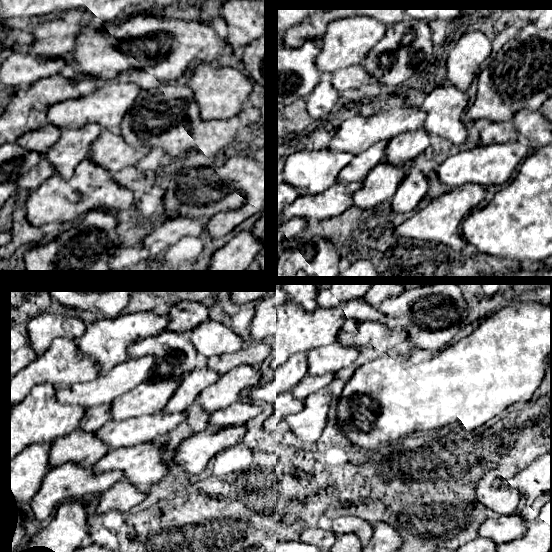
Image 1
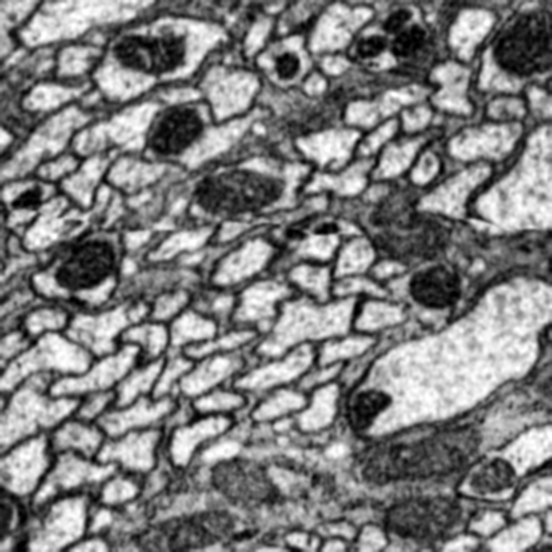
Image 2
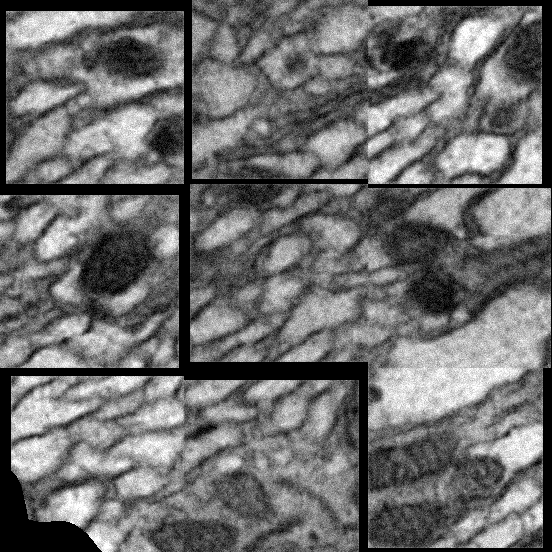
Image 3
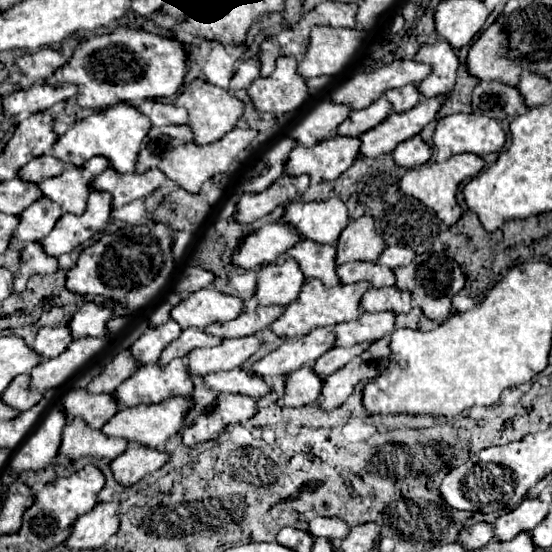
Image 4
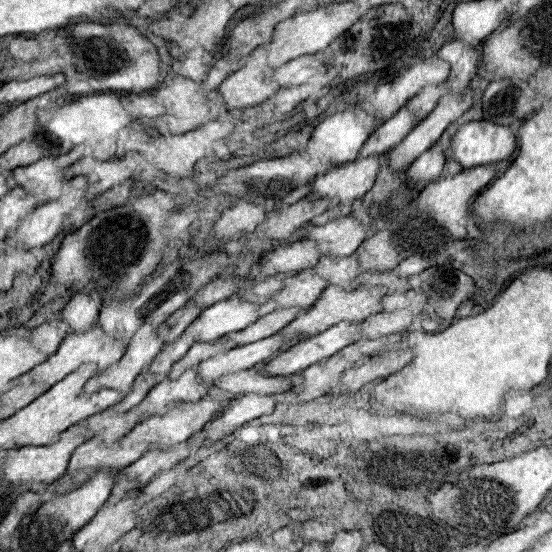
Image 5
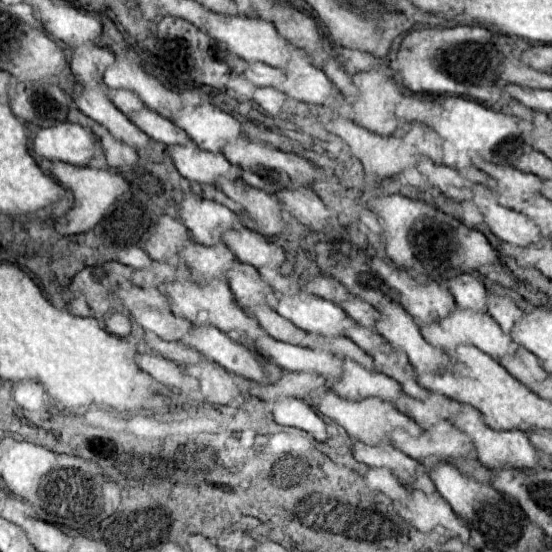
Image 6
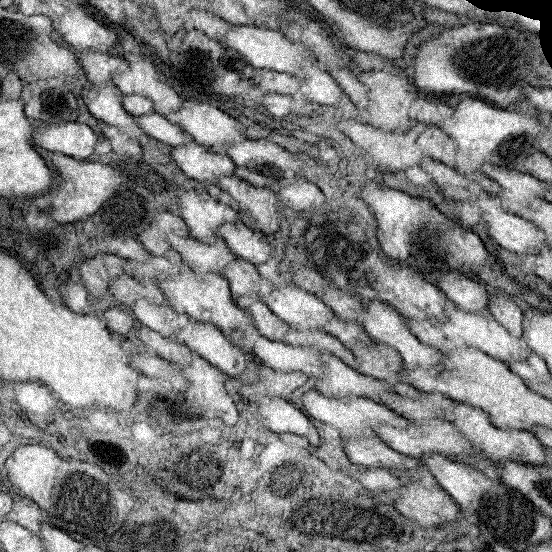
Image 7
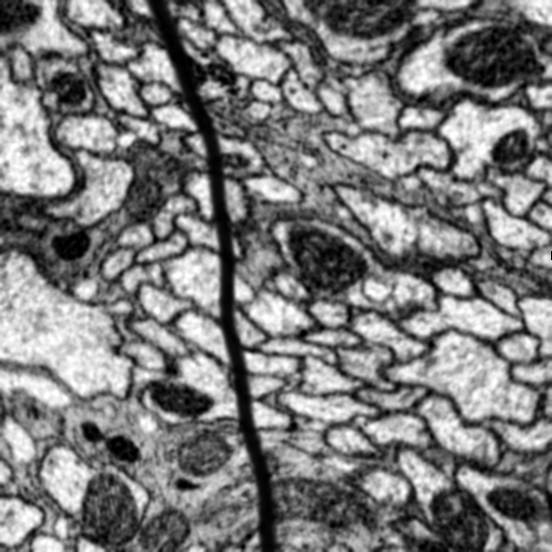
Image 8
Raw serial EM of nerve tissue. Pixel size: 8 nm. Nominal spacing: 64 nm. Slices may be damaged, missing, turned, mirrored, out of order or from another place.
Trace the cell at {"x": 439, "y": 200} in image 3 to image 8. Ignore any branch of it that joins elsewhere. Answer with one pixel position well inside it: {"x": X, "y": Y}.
{"x": 106, "y": 187}

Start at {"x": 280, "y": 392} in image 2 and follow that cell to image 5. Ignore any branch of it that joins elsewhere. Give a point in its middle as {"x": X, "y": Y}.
{"x": 321, "y": 379}

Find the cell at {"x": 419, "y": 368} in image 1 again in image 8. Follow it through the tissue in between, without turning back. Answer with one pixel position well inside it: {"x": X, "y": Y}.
{"x": 13, "y": 315}

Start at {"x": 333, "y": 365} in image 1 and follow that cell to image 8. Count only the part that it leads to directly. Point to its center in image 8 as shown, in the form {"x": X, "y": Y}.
{"x": 164, "y": 307}

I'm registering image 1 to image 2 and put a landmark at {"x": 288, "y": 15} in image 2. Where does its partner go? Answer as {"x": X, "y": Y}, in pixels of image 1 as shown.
{"x": 289, "y": 32}

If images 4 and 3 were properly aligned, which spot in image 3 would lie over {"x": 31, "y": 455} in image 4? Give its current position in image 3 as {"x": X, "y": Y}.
{"x": 41, "y": 465}

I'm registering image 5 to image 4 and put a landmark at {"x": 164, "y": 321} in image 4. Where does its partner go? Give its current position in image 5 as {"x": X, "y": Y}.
{"x": 175, "y": 343}

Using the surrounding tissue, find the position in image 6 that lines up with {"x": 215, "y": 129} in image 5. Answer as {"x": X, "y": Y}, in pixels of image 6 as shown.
{"x": 337, "y": 125}

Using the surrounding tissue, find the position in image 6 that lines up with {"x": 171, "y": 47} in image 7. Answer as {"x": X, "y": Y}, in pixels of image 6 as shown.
{"x": 156, "y": 36}

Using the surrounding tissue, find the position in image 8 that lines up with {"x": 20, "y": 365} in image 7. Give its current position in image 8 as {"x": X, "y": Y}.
{"x": 23, "y": 353}

